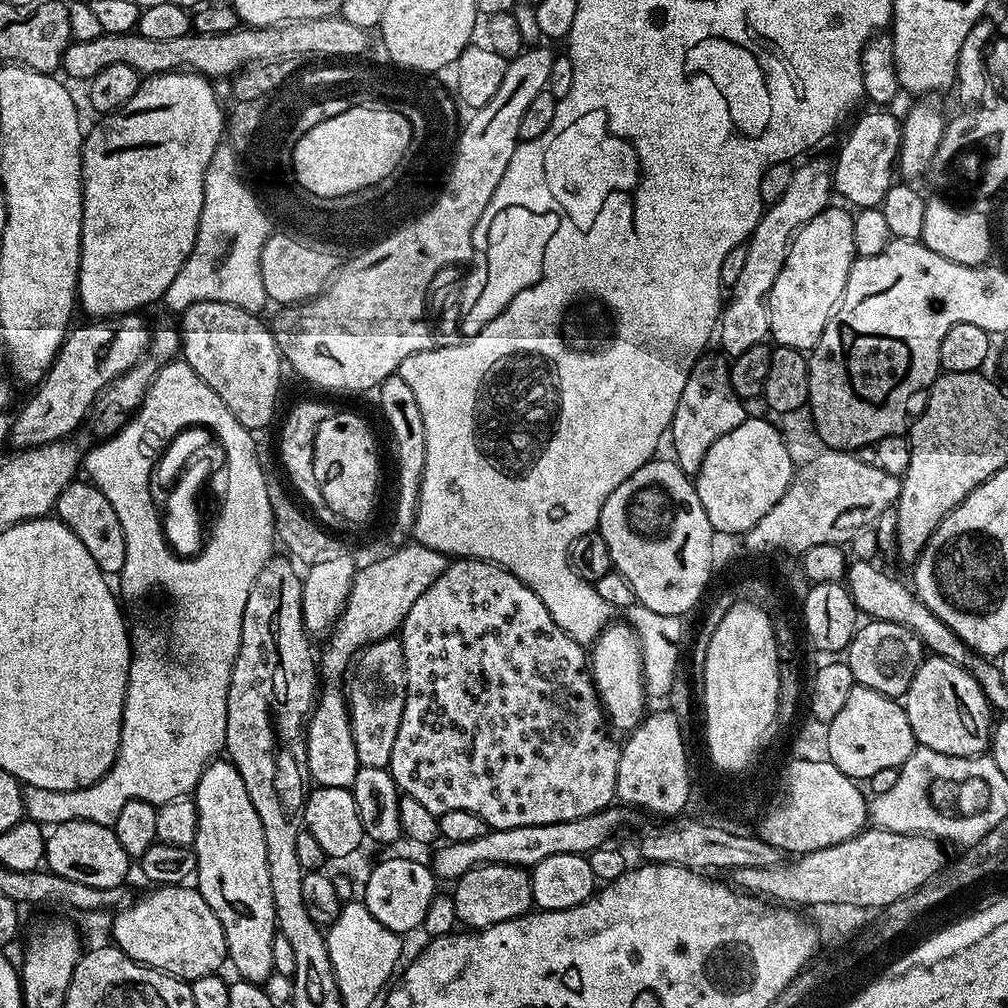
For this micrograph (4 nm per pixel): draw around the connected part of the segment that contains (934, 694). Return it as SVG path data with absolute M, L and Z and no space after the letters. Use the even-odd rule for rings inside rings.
M929 655L918 666L902 703L919 747L947 756L982 756L989 751L994 712L982 686L963 664Z

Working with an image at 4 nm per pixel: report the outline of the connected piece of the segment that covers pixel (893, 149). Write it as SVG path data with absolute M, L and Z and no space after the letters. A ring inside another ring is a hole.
M872 110L860 116L852 124L848 137L840 144L840 153L834 159L832 187L835 195L840 196L853 209L879 208L886 194L892 189L894 177L898 172L900 158L901 121L892 110Z

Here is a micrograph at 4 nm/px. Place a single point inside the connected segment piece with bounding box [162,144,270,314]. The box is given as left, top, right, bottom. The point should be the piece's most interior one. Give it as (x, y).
(224, 266)

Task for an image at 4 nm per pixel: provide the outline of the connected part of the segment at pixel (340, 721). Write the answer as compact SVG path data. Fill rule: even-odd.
M332 684L319 693L312 714L306 725L308 741L307 775L316 779L315 783L322 788L351 789L355 782L355 774L360 769L360 763L352 741L352 727L348 717L348 701L343 687Z

